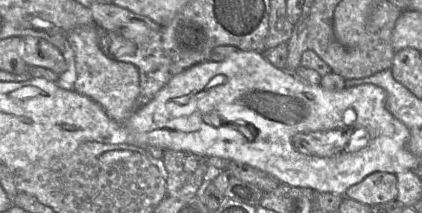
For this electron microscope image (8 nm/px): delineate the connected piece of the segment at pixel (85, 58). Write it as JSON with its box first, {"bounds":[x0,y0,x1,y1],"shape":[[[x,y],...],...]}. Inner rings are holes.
{"bounds":[68,25,140,122],"shape":[[[88,25],[68,34],[77,72],[74,90],[97,102],[111,119],[123,122],[136,110],[136,99],[140,92],[139,72],[135,65],[114,60],[101,51],[98,30],[96,25]]]}

